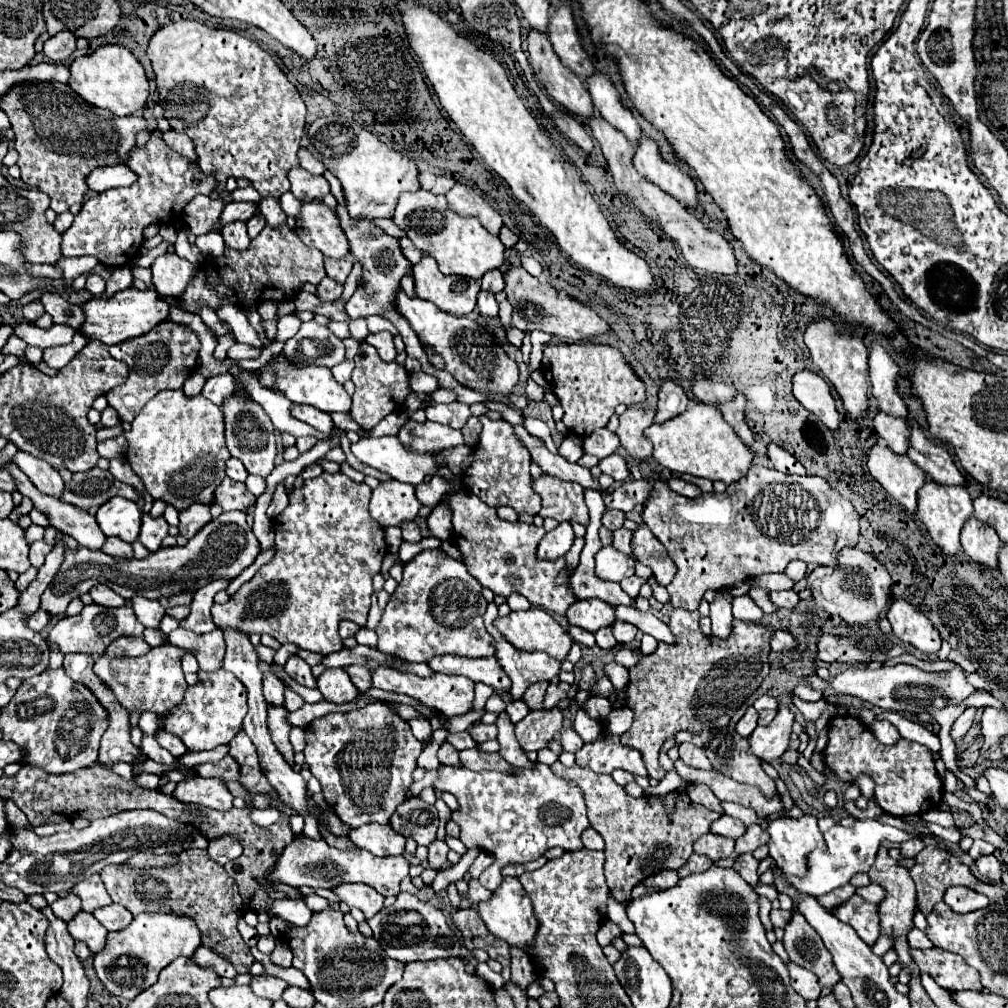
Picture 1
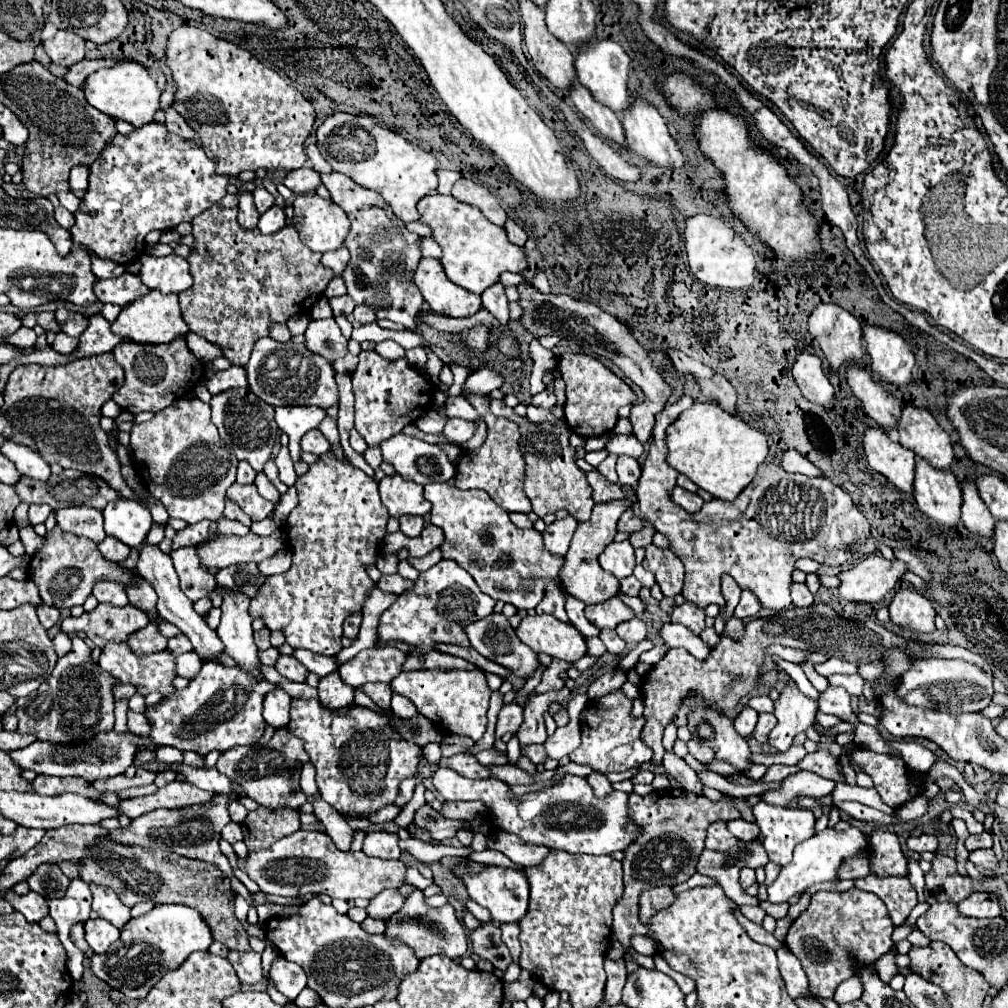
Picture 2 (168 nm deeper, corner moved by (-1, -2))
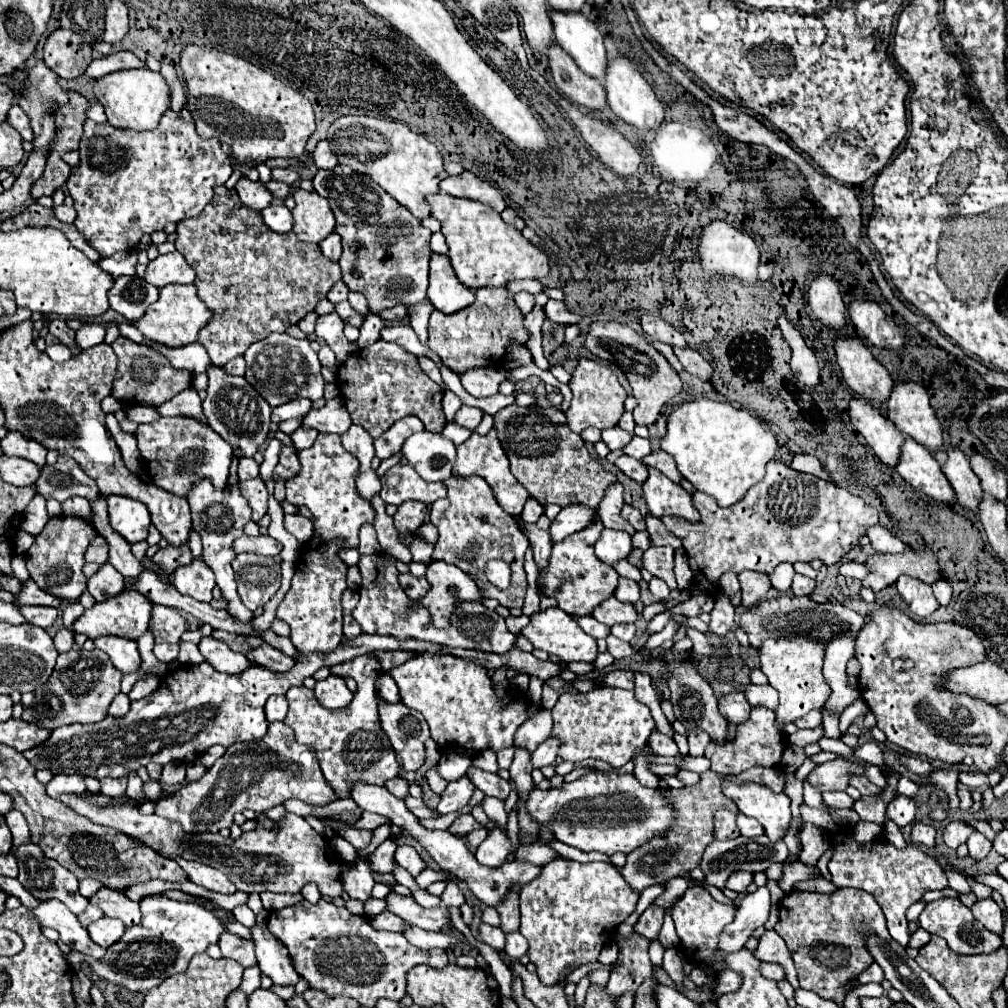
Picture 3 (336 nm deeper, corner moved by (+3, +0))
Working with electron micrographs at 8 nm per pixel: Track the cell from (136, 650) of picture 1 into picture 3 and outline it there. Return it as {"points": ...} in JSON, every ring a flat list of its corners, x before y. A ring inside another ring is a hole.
{"points":[[152,605,150,633,156,643,178,643,180,635,186,631,186,617,172,607]]}

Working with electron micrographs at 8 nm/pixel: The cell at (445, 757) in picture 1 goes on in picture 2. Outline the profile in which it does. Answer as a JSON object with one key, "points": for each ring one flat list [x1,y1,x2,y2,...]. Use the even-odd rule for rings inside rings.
{"points":[[460,753,460,755,448,757,448,759,442,757,442,761,438,765,440,767,450,767,456,773,460,773,462,777,468,777,468,779,488,779,488,777,492,777,490,769,480,765,476,761,476,757,472,757,470,753]]}

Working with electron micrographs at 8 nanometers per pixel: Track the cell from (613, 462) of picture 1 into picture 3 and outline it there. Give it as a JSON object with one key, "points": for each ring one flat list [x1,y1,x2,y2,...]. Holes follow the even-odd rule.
{"points":[[628,455,618,457,614,465,616,465,626,477,630,477,630,479,636,481,636,483,644,483,646,477,648,477,648,467,646,467,642,461,632,459,632,457,628,457]]}

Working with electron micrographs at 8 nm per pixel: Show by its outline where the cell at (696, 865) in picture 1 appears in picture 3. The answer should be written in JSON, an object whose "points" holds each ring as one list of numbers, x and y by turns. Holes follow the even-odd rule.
{"points":[[760,835,760,837,736,837,736,839,730,839,730,841,712,841,704,855,702,855,702,863,700,863,700,869,704,871,706,875,706,885,712,885,712,887,718,887,718,889,724,889,726,887,726,881,730,877,732,871,738,871,738,869,744,869,744,871,750,871,750,873,756,873,756,871,766,871,770,867,772,861,780,861,784,863,788,859,788,847,784,841,778,841,776,845,766,837,766,835]]}

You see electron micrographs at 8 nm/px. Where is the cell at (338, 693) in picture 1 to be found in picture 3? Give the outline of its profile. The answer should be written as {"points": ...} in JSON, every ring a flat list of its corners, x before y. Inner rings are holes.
{"points":[[330,675,330,677,322,679,322,681,318,681,314,691,316,691,318,703,322,707,326,707,326,709,346,707,348,701,352,699,352,691,346,687,344,679,336,677,336,675]]}

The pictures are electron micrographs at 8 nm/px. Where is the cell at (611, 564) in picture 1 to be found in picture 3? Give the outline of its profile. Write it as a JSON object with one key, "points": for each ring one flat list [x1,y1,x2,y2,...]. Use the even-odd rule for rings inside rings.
{"points":[[604,529,602,537,596,543,596,557,610,567,626,559,630,551,632,551,632,541,626,531]]}

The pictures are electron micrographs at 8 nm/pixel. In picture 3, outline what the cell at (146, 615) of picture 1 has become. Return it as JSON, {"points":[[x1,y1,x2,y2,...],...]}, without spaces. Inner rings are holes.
{"points":[[104,495,92,503,94,505,94,515,98,517,98,533,102,537,106,537,108,545,110,545,110,557,108,561,114,565,114,569,124,575,124,579,136,579,144,569,140,565,140,561,132,555,130,551,130,543,126,539,122,539,118,533,114,533,114,529,110,529,110,523,106,521,106,501]]}

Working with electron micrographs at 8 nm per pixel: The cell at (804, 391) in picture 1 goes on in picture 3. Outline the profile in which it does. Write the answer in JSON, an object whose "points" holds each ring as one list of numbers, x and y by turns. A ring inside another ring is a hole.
{"points":[[786,315,778,317,778,325,782,329,784,341,792,349,790,367,792,367,796,379,806,387,816,387,820,383,820,367,818,367,818,359,816,359,814,351,804,343,798,329,794,329,794,325,788,323]]}

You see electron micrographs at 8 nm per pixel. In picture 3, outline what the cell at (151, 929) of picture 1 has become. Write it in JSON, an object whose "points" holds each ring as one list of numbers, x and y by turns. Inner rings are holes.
{"points":[[146,897,140,901,140,911,140,925,128,927,122,939,106,949,106,955,102,959,86,959,90,969,100,979,126,987,128,991,146,993,148,989,158,987,170,975,186,971,188,961,196,953,206,951,210,943,216,943,224,931,222,921,218,921,198,903,172,901,166,897]]}

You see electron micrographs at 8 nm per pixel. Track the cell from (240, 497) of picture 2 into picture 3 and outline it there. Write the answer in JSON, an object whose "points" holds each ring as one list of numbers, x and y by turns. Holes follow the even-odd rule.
{"points":[[260,479,240,481,240,493,252,509,252,521,260,521,268,511,268,489]]}

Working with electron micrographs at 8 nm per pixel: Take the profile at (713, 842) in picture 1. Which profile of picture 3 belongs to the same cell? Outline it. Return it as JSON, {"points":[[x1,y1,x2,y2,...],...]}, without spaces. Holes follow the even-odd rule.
{"points":[[718,811,714,815,714,839,716,841,724,841,724,839,736,839,740,833,738,833,738,827,734,825,734,813,730,811]]}

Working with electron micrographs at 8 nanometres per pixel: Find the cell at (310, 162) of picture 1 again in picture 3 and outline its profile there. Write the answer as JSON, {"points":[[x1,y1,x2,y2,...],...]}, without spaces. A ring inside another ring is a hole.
{"points":[[320,141,320,143,316,145,316,149,314,149,314,153,312,153,312,159,314,159,314,165,316,165,318,169,334,169,336,163,338,163,338,159,334,157,334,153,330,151,330,147,328,147,324,141]]}

